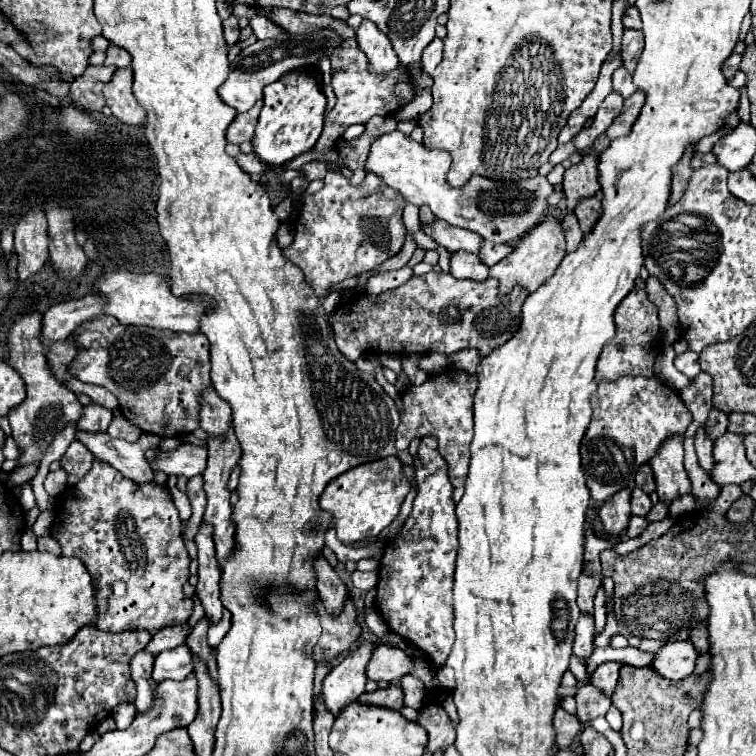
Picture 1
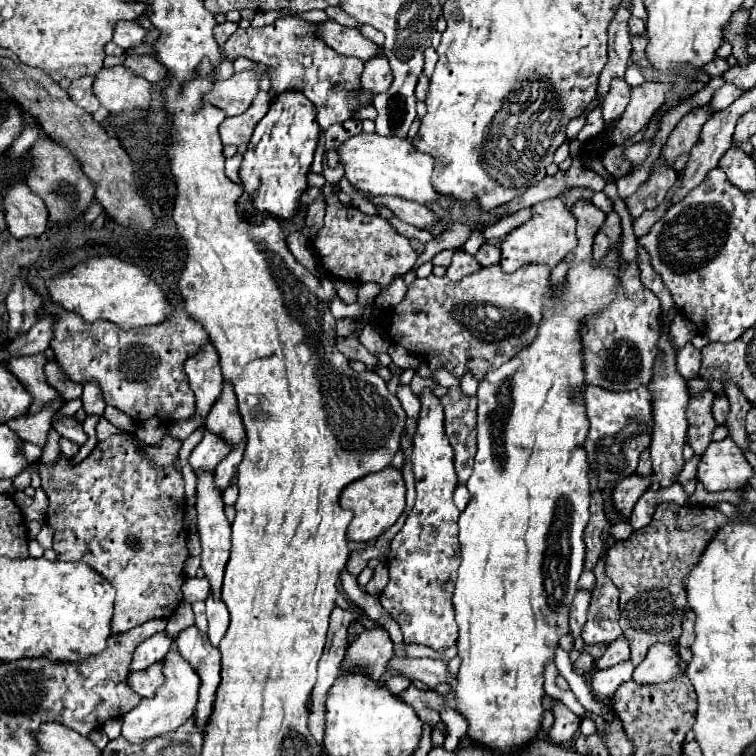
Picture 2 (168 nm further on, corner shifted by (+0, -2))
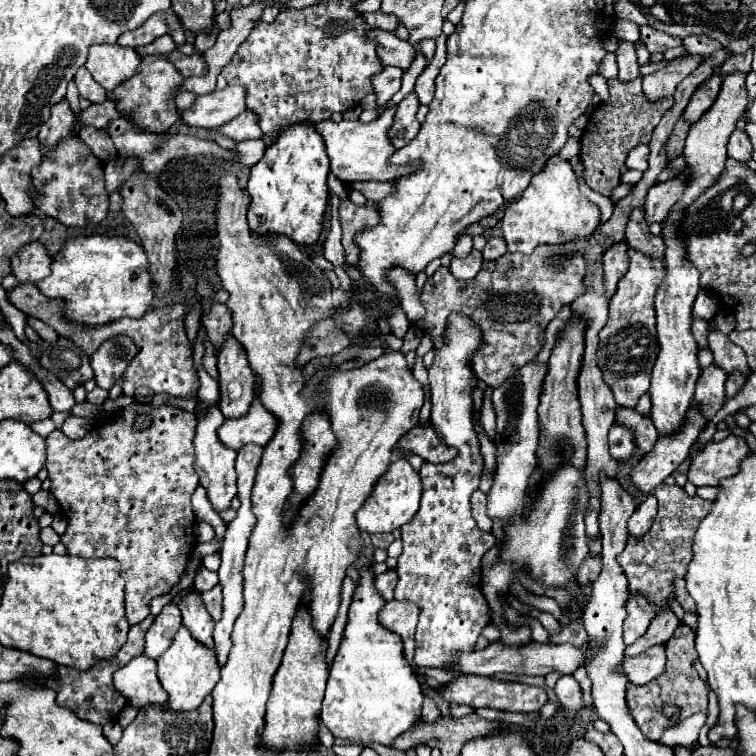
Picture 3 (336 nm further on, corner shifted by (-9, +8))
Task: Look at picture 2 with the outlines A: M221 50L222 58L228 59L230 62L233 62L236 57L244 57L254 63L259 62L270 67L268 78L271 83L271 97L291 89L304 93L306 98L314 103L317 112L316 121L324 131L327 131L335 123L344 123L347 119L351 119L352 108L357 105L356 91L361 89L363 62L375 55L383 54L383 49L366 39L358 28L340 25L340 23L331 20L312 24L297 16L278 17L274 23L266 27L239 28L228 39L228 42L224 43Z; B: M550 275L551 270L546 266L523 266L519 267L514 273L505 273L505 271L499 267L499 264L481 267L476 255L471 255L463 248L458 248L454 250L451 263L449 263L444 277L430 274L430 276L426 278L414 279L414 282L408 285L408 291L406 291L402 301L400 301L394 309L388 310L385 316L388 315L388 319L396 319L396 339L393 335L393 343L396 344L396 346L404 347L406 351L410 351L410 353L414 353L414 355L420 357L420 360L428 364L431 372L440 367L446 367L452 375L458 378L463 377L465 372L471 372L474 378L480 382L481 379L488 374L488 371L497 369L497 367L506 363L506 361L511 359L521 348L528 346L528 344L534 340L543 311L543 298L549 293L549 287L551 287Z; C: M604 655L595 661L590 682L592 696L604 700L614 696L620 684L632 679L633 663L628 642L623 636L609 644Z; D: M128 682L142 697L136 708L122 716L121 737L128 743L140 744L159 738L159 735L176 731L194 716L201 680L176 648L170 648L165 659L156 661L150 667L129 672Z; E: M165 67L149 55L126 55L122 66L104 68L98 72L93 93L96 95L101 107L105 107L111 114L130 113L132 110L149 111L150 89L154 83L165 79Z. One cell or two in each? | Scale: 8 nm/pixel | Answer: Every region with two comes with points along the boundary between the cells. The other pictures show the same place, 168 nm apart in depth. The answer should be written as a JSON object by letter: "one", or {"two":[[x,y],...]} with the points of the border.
{"A":{"two":[[315,24],[314,34],[317,38],[340,54],[356,56],[362,62]]},"B":{"two":[[481,267],[456,281],[445,276]]},"C":{"two":[[629,660],[600,670],[594,670]]},"D":{"two":[[163,660],[162,671],[165,677],[163,682],[150,697],[142,698]]},"E":{"two":[[121,66],[128,68],[151,83]]}}

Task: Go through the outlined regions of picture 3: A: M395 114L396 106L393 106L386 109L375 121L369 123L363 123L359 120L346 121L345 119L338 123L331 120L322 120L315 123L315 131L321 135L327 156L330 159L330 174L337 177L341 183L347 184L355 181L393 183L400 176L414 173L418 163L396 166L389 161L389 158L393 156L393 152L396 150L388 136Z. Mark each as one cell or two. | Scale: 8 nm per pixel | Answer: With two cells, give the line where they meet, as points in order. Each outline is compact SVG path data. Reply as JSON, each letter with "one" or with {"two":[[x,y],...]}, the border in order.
{"A":"one"}

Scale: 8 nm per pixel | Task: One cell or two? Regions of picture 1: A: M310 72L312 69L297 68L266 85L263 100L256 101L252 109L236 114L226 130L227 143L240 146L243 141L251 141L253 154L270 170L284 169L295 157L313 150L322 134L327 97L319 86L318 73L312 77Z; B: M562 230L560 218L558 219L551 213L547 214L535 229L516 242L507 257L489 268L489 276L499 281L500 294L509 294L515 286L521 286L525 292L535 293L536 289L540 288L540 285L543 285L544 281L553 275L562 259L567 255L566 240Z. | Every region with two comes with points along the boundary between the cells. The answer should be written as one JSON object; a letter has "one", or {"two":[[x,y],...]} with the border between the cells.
{"A":{"two":[[263,100],[251,137],[252,141]]},"B":"one"}

